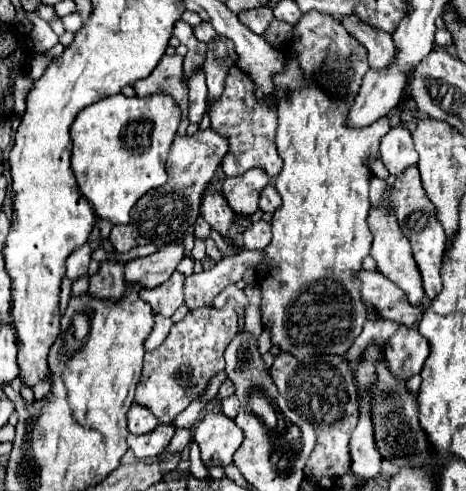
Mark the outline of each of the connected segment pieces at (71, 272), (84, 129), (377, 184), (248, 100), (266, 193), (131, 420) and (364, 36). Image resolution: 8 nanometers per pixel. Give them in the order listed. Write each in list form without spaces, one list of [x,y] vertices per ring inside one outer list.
[[[84,244],[82,248],[74,250],[68,260],[66,260],[66,276],[70,280],[76,280],[80,278],[82,274],[88,272],[88,264],[90,264],[90,258],[92,258],[92,250],[88,248],[88,244]]]
[[[114,94],[98,100],[96,104],[84,108],[72,122],[70,136],[74,142],[72,150],[72,172],[80,186],[82,196],[94,206],[98,218],[110,224],[128,224],[132,206],[152,188],[166,184],[166,158],[170,144],[174,142],[176,128],[180,120],[180,108],[170,96],[146,96],[146,98],[126,98],[124,94]]]
[[[372,176],[372,180],[370,180],[370,202],[372,204],[380,204],[384,188],[386,188],[386,182],[376,178],[376,176]]]
[[[230,66],[226,76],[226,88],[218,100],[212,100],[208,106],[212,130],[228,138],[228,152],[222,158],[222,170],[226,176],[242,176],[250,168],[262,168],[272,180],[278,178],[282,170],[282,160],[276,152],[274,136],[278,126],[278,116],[274,106],[264,106],[254,98],[254,84],[238,68]]]
[[[268,184],[268,186],[262,190],[262,196],[260,196],[260,210],[262,210],[262,212],[274,212],[278,206],[280,206],[280,196],[278,196],[278,192],[274,190],[274,186]]]
[[[132,404],[130,412],[128,412],[128,430],[132,434],[148,434],[156,426],[158,426],[158,420],[148,408]]]
[[[344,16],[340,18],[344,28],[368,50],[368,62],[370,62],[370,68],[374,70],[384,70],[384,68],[390,68],[390,64],[394,64],[394,58],[396,58],[396,44],[392,40],[392,36],[388,32],[380,32],[372,26],[366,26],[366,24],[358,24],[356,16]]]

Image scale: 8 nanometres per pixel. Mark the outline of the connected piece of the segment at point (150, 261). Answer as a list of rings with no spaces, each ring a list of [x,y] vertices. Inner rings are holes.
[[[168,244],[160,248],[156,254],[130,260],[124,266],[124,282],[138,280],[142,288],[156,288],[170,278],[170,274],[176,270],[182,258],[184,258],[184,246]]]

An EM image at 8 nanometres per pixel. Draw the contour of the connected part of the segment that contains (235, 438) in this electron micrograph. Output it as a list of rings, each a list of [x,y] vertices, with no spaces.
[[[208,412],[194,430],[194,440],[202,450],[202,462],[206,468],[232,464],[234,452],[240,448],[244,434],[222,412]]]

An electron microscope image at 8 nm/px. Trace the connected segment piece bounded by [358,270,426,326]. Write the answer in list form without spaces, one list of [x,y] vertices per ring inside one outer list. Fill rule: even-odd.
[[[366,270],[358,272],[358,278],[362,282],[362,288],[360,288],[362,300],[366,304],[372,304],[382,318],[398,324],[406,324],[406,326],[418,324],[426,308],[412,306],[406,300],[406,294],[394,282],[390,282],[380,272],[366,272]]]

